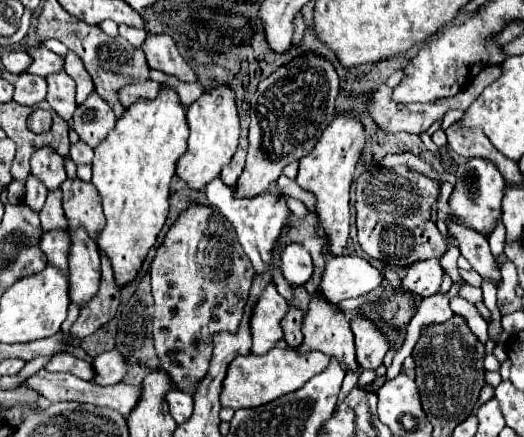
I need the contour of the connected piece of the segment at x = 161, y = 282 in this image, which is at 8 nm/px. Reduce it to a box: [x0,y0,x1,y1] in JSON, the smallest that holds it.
[152,203,254,393]

